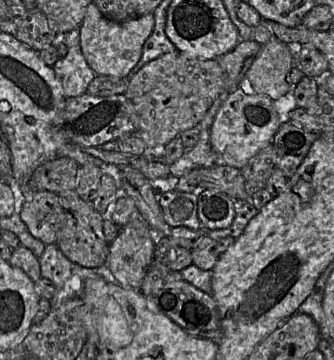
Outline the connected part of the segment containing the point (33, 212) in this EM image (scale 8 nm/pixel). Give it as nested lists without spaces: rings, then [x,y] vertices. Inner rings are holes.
[[[44,190],[36,191],[20,213],[29,232],[45,245],[55,244],[64,216],[58,194]]]

